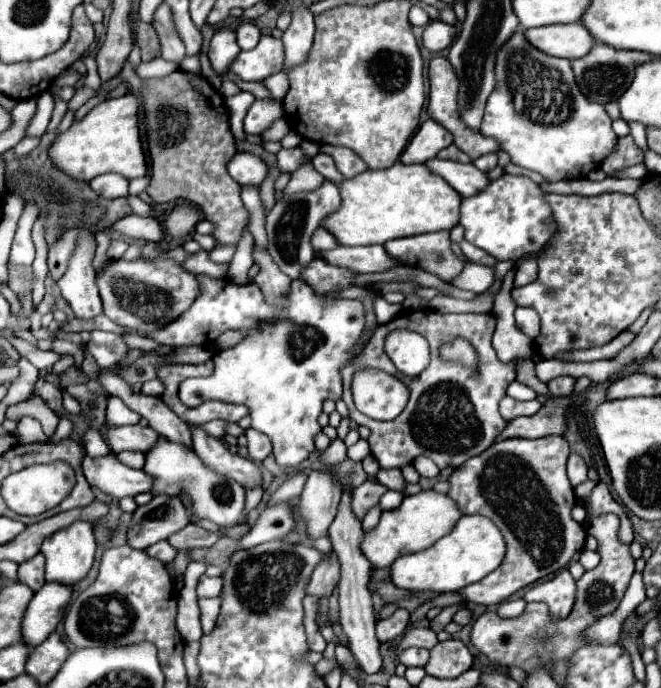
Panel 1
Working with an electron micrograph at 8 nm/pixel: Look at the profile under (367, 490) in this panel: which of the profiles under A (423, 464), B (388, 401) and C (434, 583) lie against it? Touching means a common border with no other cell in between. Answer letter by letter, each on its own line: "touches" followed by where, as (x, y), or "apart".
A: apart
B: apart
C: apart

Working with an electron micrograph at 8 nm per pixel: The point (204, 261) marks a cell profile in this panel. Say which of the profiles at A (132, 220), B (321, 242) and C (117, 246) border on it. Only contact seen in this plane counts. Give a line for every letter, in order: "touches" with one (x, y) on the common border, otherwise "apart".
A: apart
B: apart
C: apart

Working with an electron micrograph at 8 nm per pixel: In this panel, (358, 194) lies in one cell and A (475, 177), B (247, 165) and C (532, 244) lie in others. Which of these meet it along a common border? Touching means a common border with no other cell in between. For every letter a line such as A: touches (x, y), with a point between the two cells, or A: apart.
A: touches (445, 180)
B: apart
C: touches (459, 210)

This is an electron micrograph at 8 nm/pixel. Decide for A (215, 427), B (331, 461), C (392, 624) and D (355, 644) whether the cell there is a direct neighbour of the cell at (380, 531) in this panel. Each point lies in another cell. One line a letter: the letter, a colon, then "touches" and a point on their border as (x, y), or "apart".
A: apart
B: apart
C: apart
D: touches (362, 552)

